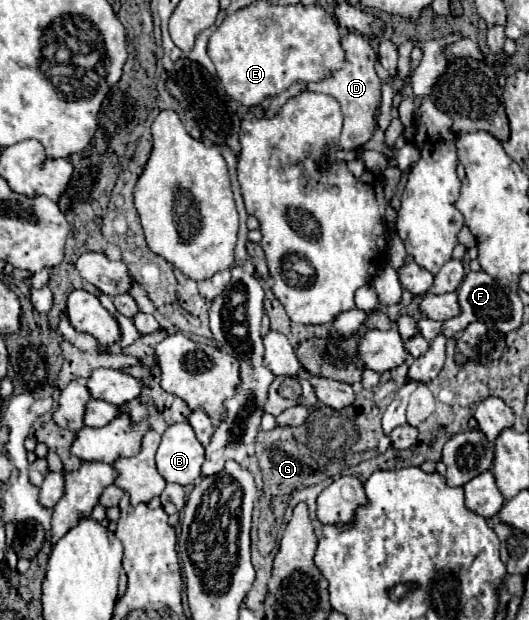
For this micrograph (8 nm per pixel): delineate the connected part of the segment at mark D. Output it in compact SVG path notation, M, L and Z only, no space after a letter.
M356 32L346 34L342 38L342 48L346 54L346 66L340 72L334 72L332 76L326 76L320 82L308 84L308 88L314 92L330 94L340 102L342 114L344 114L344 128L342 128L342 136L336 146L342 150L352 150L352 148L358 148L360 144L364 144L366 140L370 140L370 136L376 128L374 112L380 102L380 78L376 76L376 70L374 70L376 54L362 34L356 34Z

